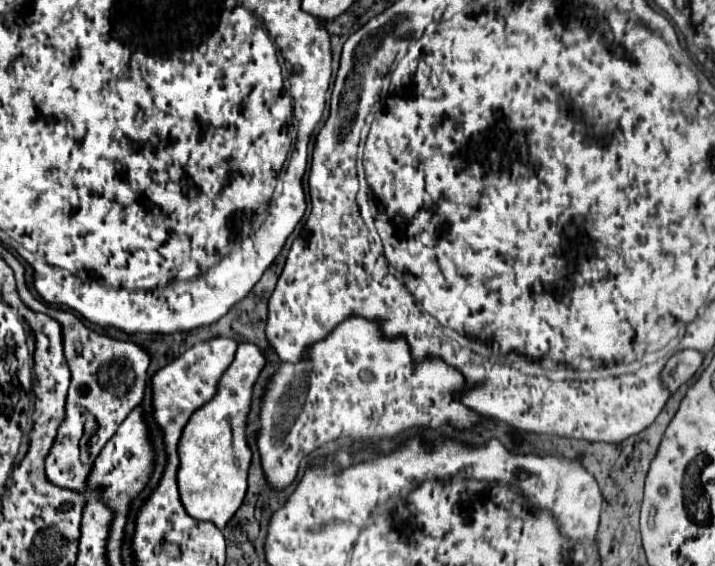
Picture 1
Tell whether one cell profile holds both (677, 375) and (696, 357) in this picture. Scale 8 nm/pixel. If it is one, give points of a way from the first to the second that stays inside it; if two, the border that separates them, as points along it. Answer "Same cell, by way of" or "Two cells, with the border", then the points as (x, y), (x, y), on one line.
Same cell, by way of (690, 370)

